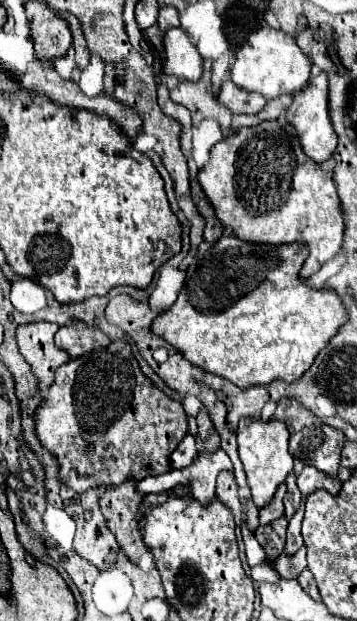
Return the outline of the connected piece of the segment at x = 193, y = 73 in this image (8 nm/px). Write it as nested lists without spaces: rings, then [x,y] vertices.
[[[183,28],[167,30],[163,72],[179,80],[199,80],[203,76],[203,58]]]

